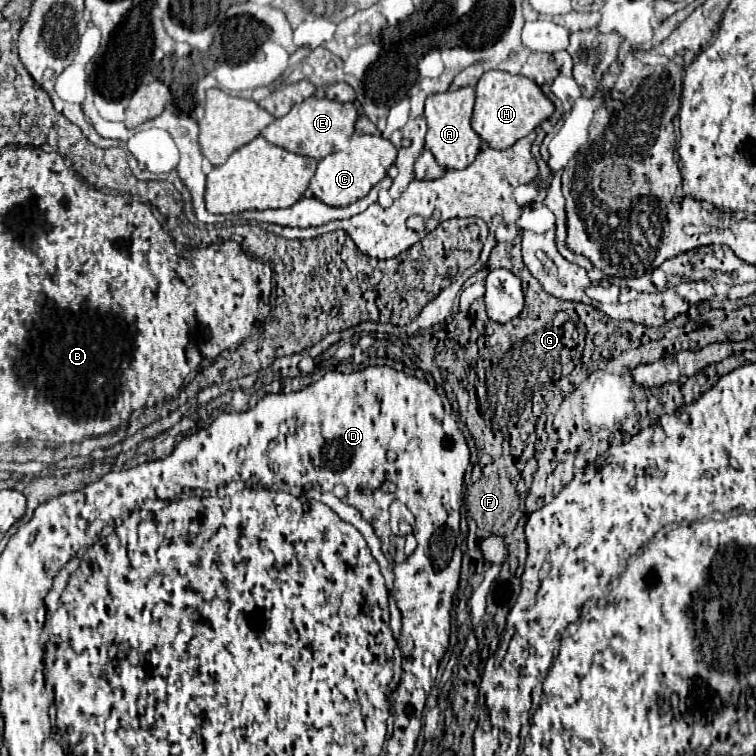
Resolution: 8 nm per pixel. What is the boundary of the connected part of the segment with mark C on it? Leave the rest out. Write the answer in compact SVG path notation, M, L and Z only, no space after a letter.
M354 134L350 138L350 144L346 150L334 152L318 162L316 174L310 180L310 190L312 190L314 198L322 200L328 206L334 206L334 208L350 206L356 200L364 198L370 192L370 188L386 176L386 172L394 164L394 160L396 160L396 148L390 140L382 138L380 134L374 134L374 136Z

